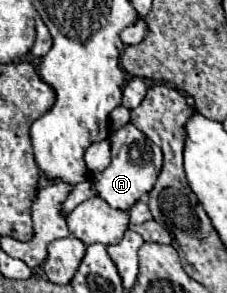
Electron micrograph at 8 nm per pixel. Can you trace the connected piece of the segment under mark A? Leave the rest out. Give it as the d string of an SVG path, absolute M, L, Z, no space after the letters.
M131 123L113 131L109 137L109 143L111 143L111 165L105 171L101 171L101 175L93 177L97 195L105 199L109 207L127 211L133 203L137 203L141 197L145 197L151 191L163 165L163 153L149 137L145 137Z

